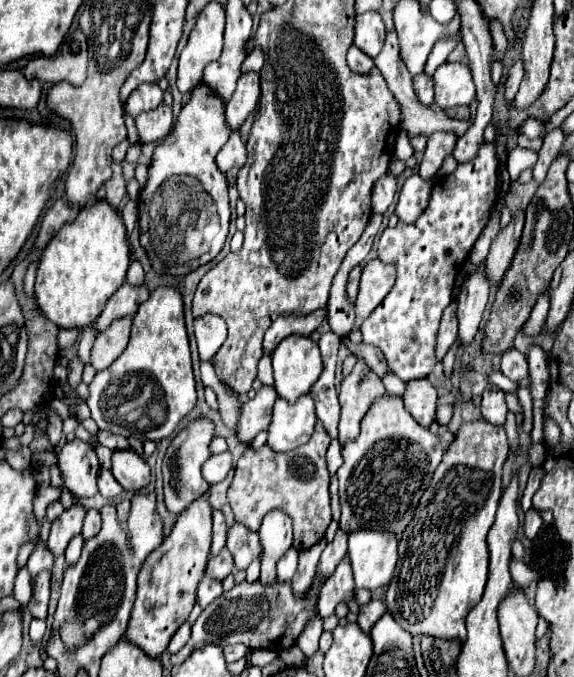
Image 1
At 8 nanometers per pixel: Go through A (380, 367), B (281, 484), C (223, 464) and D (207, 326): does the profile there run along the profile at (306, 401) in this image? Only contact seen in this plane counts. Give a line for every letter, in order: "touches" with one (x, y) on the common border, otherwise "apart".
A: apart
B: touches (297, 447)
C: apart
D: apart

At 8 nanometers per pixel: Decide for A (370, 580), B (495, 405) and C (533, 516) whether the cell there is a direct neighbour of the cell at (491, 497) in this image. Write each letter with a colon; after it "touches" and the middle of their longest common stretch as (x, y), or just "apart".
A: touches (395, 565)
B: touches (492, 423)
C: apart

